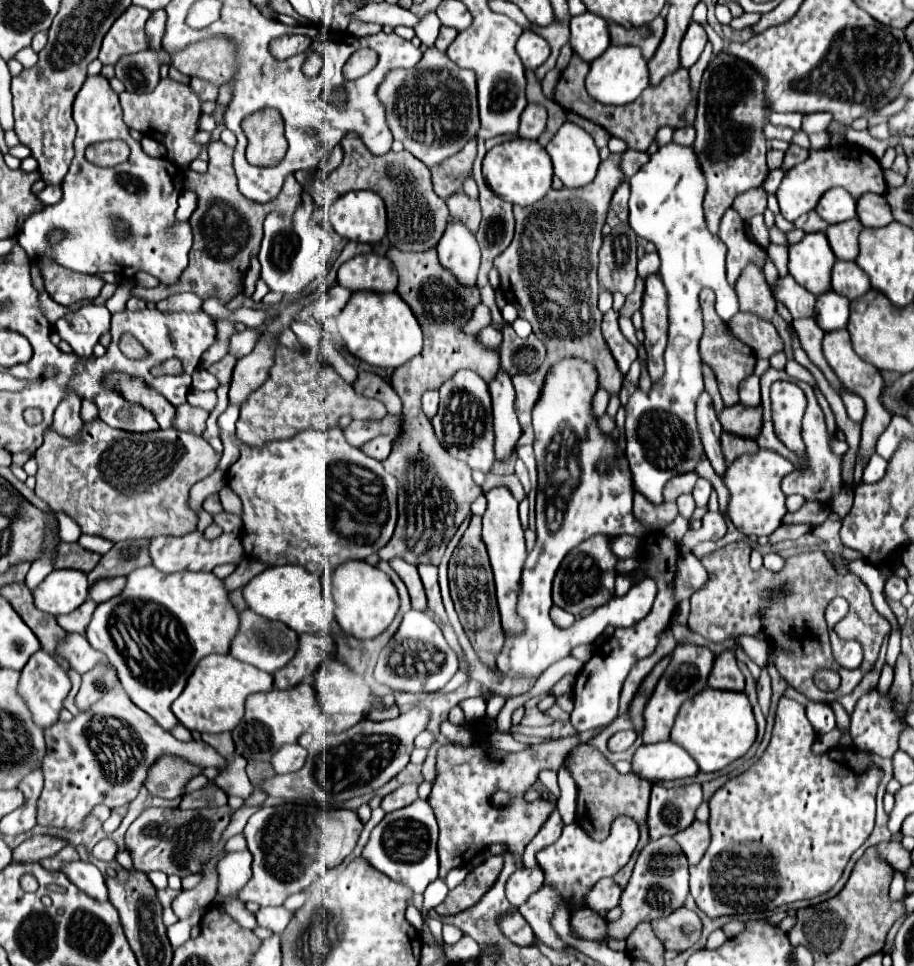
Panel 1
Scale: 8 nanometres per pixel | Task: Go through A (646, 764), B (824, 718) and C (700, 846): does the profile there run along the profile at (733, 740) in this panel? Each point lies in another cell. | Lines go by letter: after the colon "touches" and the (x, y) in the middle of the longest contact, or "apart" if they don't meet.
A: touches (687, 752)
B: apart
C: apart

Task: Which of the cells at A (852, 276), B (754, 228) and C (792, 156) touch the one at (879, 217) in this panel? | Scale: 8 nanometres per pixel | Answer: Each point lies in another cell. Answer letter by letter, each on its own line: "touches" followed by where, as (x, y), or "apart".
A: apart
B: apart
C: apart

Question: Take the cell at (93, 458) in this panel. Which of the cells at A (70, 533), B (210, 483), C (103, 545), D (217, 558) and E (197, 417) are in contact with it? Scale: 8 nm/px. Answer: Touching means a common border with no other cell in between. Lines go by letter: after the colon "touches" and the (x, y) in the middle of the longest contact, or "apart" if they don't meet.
A: touches (70, 519)
B: touches (191, 489)
C: touches (99, 536)
D: touches (172, 535)
E: touches (187, 431)

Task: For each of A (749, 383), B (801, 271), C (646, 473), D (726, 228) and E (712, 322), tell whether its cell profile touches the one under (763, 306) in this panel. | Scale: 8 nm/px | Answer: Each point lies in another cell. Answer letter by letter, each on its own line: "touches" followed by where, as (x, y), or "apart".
A: apart
B: apart
C: touches (737, 298)
D: touches (745, 267)
E: apart

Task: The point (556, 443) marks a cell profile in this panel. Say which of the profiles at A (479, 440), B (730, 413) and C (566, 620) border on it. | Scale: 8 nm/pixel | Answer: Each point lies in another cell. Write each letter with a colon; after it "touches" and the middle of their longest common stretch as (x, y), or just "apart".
A: apart
B: apart
C: touches (556, 624)

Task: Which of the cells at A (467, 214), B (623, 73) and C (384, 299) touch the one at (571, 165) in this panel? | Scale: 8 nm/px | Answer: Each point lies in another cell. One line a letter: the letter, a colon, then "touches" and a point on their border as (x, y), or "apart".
A: apart
B: apart
C: apart

